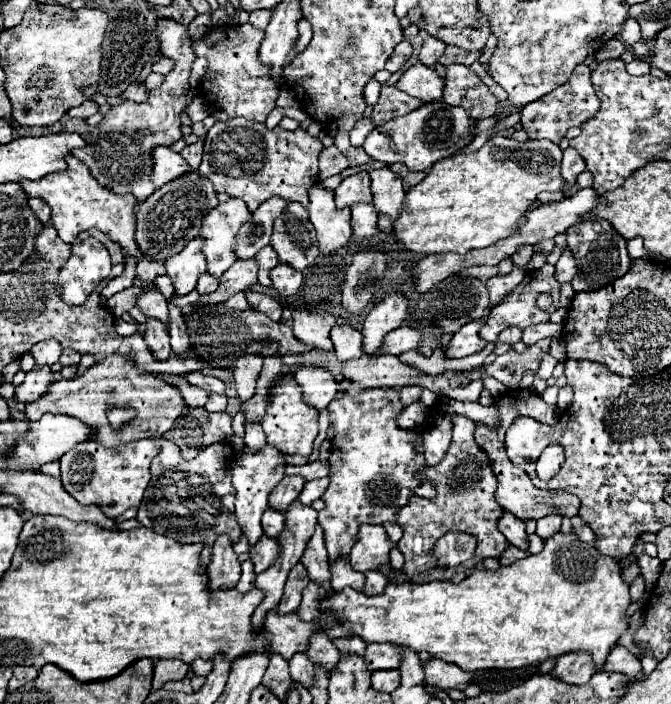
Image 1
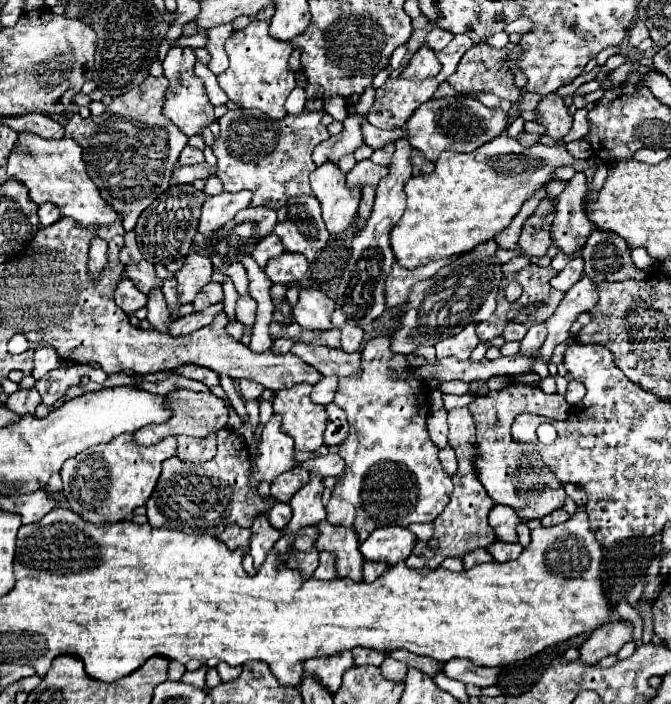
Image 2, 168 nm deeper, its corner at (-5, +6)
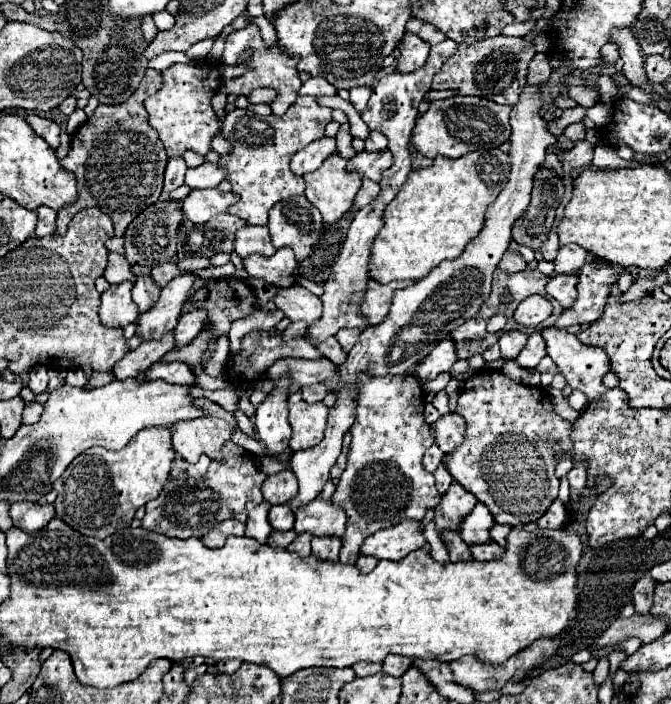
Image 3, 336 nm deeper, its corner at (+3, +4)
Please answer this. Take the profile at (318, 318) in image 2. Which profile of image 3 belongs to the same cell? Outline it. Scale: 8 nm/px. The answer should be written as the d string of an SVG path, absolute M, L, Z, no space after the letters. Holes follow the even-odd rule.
M292 284L290 288L284 288L284 290L278 288L274 304L292 322L294 320L304 320L308 324L314 324L322 316L322 302L320 302L320 298L314 296L310 290L306 290L300 284Z

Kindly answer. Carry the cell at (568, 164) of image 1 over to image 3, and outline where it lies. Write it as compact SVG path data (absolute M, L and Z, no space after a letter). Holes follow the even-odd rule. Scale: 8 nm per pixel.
M564 246L558 250L558 256L554 260L556 272L560 274L578 274L588 258L588 252L578 246Z

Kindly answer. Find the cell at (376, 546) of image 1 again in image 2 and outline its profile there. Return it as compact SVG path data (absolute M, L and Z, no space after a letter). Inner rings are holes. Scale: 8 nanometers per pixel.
M384 526L376 528L366 542L362 542L360 552L364 554L364 560L370 562L386 562L390 566L404 562L412 548L414 548L416 536L408 532L402 526Z

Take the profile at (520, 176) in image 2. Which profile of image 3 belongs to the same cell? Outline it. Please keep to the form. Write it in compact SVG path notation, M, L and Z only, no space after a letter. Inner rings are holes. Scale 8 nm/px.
M492 148L476 150L458 160L436 156L430 168L412 170L398 196L384 210L384 228L380 228L372 242L372 256L368 266L370 278L380 284L388 284L392 280L420 280L442 260L458 258L464 252L466 244L480 234L486 208L500 194L502 182L506 182L508 178L508 168L508 154L504 154L500 148Z

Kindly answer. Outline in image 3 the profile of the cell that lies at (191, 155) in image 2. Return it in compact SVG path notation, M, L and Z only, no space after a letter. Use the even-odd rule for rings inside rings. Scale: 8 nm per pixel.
M170 158L166 164L164 172L164 192L172 192L178 186L184 184L184 174L186 174L186 164L184 158Z

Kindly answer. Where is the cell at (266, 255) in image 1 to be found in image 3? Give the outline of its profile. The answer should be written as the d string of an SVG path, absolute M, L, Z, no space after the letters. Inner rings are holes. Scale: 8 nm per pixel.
M244 226L244 228L238 228L234 248L240 254L240 258L246 258L250 254L272 256L276 252L276 248L270 242L268 226Z

